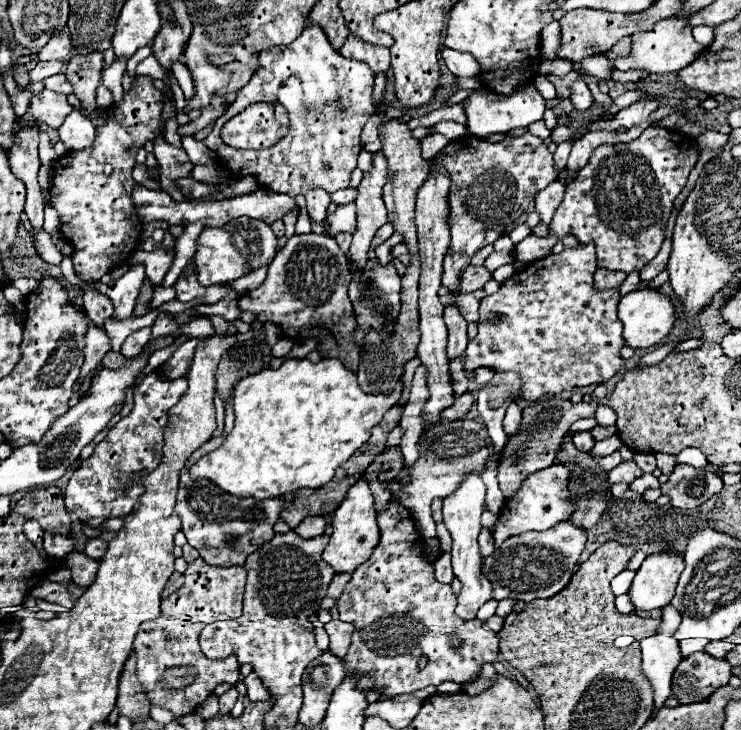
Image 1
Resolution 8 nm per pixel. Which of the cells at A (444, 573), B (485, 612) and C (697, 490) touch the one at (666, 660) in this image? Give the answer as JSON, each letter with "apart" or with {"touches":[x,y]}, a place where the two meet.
{"A":"apart","B":"apart","C":"apart"}

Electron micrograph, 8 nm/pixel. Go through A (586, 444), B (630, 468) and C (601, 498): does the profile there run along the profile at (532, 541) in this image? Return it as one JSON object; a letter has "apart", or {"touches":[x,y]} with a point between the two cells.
{"A":"apart","B":"apart","C":{"touches":[575,526]}}

